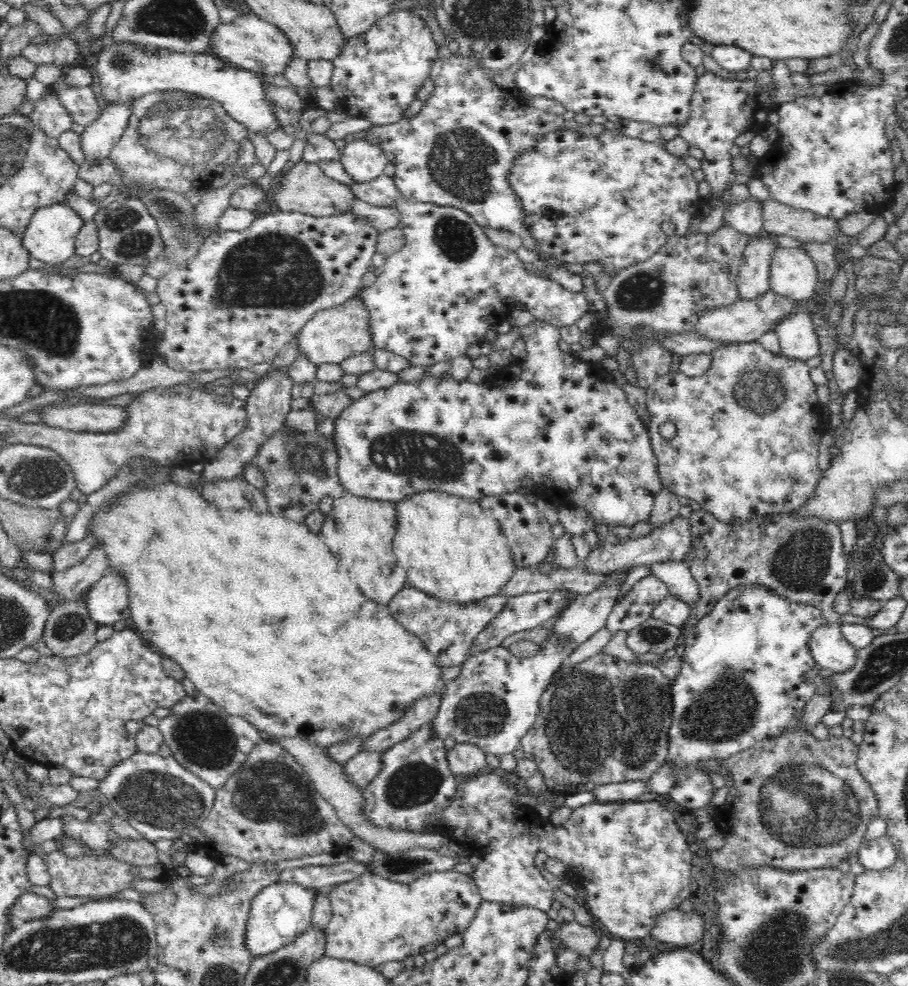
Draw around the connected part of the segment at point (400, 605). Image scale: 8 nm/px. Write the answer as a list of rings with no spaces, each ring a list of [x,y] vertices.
[[[406,584],[398,590],[387,604],[388,614],[404,630],[420,641],[421,648],[432,657],[435,666],[456,666],[465,660],[465,652],[475,636],[504,608],[508,598],[499,595],[478,598],[472,602],[443,600],[423,590]]]

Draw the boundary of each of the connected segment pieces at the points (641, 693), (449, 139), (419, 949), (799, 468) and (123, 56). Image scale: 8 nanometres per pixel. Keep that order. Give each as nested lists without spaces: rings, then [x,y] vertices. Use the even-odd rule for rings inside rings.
[[[604,653],[595,654],[575,665],[571,665],[569,661],[564,662],[562,668],[550,680],[550,684],[541,698],[540,710],[536,720],[528,728],[521,740],[524,751],[534,753],[533,759],[537,766],[540,767],[540,771],[544,773],[546,788],[559,794],[562,798],[570,794],[584,792],[585,790],[594,791],[596,788],[604,786],[604,784],[618,784],[629,780],[650,779],[652,774],[668,759],[669,730],[672,726],[674,712],[672,686],[674,686],[673,679],[669,679],[655,662],[627,662],[622,660],[622,658]]]
[[[452,52],[448,58],[437,58],[429,66],[427,77],[434,82],[432,92],[422,104],[422,110],[412,118],[400,118],[392,124],[371,125],[366,130],[356,132],[353,137],[376,138],[386,151],[388,160],[395,165],[393,179],[404,195],[416,200],[433,202],[443,207],[452,207],[468,213],[481,227],[502,229],[515,234],[521,240],[521,246],[535,254],[537,261],[544,264],[544,272],[552,282],[572,292],[579,292],[581,277],[566,268],[566,263],[554,253],[546,253],[540,245],[540,239],[534,235],[532,227],[526,221],[522,199],[510,184],[510,172],[520,156],[526,155],[530,148],[546,134],[564,129],[562,116],[542,114],[536,107],[518,104],[516,96],[494,83],[492,74],[486,70],[480,56],[465,56]]]
[[[453,869],[426,871],[407,883],[390,880],[388,877],[370,872],[354,880],[332,885],[332,888],[326,892],[325,898],[332,907],[332,918],[324,932],[324,955],[353,960],[355,964],[372,969],[386,962],[421,956],[426,948],[450,943],[450,936],[462,936],[472,926],[480,910],[480,904],[485,901],[474,878]]]
[[[756,339],[755,341],[740,341],[727,345],[718,344],[709,353],[711,362],[708,370],[699,378],[687,378],[679,371],[670,372],[646,388],[645,409],[649,421],[651,443],[659,461],[659,474],[662,485],[674,490],[679,496],[686,496],[698,502],[702,509],[714,513],[719,520],[748,520],[752,515],[764,513],[790,512],[806,507],[819,492],[824,473],[818,464],[820,442],[824,436],[822,428],[821,404],[816,393],[816,384],[810,376],[810,366],[805,360],[786,356],[784,353],[771,352]],[[672,422],[676,426],[676,436],[671,440],[664,439],[660,434],[660,426]]]
[[[114,43],[108,50],[100,50],[97,53],[97,60],[98,64],[96,65],[96,69],[98,71],[98,78],[100,79],[99,86],[100,86],[100,98],[102,98],[102,102],[104,102],[105,108],[110,108],[110,106],[118,106],[118,104],[121,104],[121,106],[131,106],[131,102],[135,101],[137,98],[140,98],[141,96],[144,96],[144,94],[148,94],[149,92],[156,92],[161,90],[181,90],[190,97],[196,97],[198,100],[207,102],[209,99],[214,99],[215,101],[220,101],[224,107],[229,111],[229,114],[231,116],[234,116],[239,122],[244,122],[250,129],[251,132],[259,132],[259,131],[266,131],[266,134],[272,132],[272,130],[276,130],[278,125],[276,125],[276,121],[274,121],[274,117],[272,117],[272,111],[267,107],[267,104],[265,103],[265,100],[263,99],[264,96],[264,90],[263,85],[265,84],[261,78],[261,76],[254,71],[246,71],[242,68],[236,68],[234,66],[230,66],[229,64],[226,64],[222,61],[220,61],[218,58],[216,58],[213,54],[210,52],[207,53],[176,53],[176,52],[169,52],[168,50],[163,50],[162,55],[152,55],[152,53],[149,54],[142,54],[140,51],[136,51],[134,49],[134,44],[130,43]]]

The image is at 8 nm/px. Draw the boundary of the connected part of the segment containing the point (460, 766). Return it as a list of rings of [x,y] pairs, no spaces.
[[[456,742],[447,750],[447,759],[452,772],[458,776],[471,775],[486,766],[486,751],[472,742]]]

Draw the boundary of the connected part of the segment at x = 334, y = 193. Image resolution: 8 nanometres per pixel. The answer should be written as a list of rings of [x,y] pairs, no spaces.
[[[298,157],[291,167],[283,172],[280,182],[275,184],[272,202],[282,212],[301,212],[310,216],[340,216],[353,196],[350,186],[328,178],[322,172],[320,163],[309,163]]]

